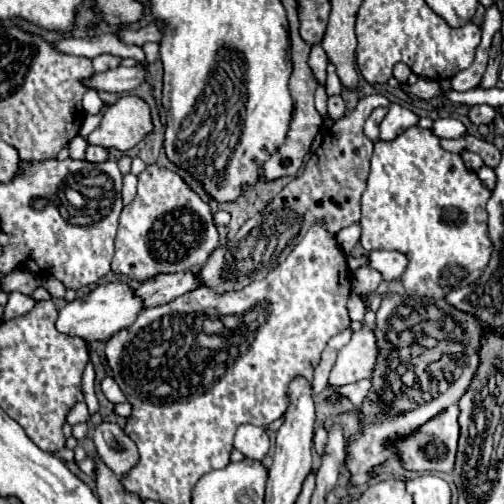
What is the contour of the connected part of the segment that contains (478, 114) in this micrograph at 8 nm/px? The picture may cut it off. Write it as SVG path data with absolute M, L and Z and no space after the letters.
M481 104L481 106L473 106L471 112L469 112L469 120L473 124L489 124L493 122L497 116L497 110L493 106L487 106L487 104Z

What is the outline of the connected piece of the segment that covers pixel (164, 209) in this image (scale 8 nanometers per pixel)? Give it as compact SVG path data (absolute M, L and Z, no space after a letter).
M151 164L139 174L135 200L121 212L111 270L135 280L147 280L161 272L183 272L187 268L199 272L217 242L217 226L209 206L183 182L179 174Z

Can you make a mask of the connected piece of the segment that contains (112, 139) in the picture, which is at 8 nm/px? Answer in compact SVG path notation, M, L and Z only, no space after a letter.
M123 96L117 104L107 108L107 112L101 118L101 124L87 136L87 142L95 144L95 146L105 146L105 148L129 150L139 140L143 140L145 134L151 132L151 130L153 130L153 124L151 124L149 106L141 98L137 98L137 96Z

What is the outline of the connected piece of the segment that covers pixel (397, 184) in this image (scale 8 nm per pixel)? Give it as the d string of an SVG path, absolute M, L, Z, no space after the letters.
M409 128L395 140L375 140L371 174L367 190L361 196L361 246L369 250L397 250L407 256L409 264L401 274L407 296L445 298L451 290L479 280L491 258L491 240L487 236L485 204L491 192L481 184L475 172L467 170L459 154L441 148L439 136L427 128Z

